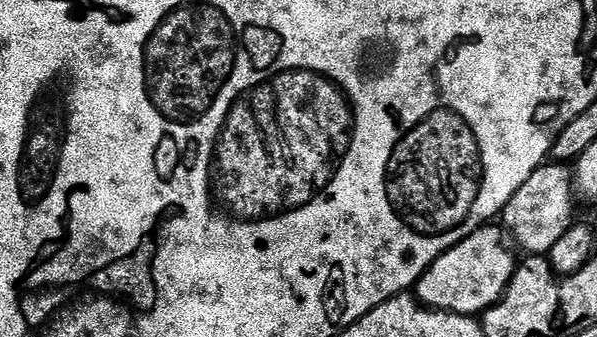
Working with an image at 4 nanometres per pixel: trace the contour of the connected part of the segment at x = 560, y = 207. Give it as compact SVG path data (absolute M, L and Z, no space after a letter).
M542 164L511 196L511 200L499 215L499 222L514 243L518 242L529 256L545 256L567 232L573 218L573 194L575 195L575 174L565 164Z

